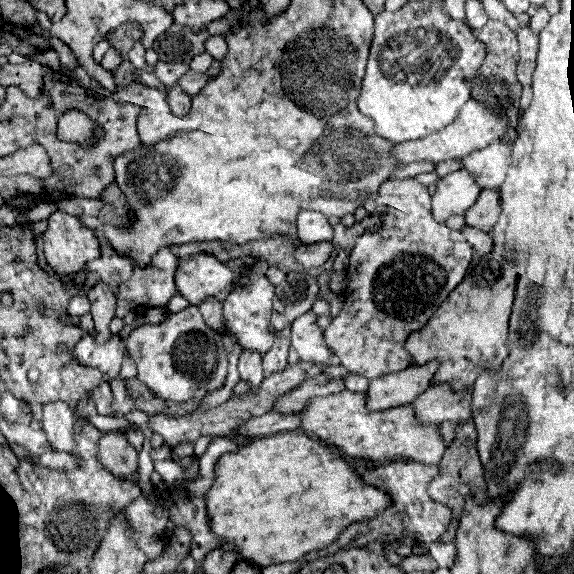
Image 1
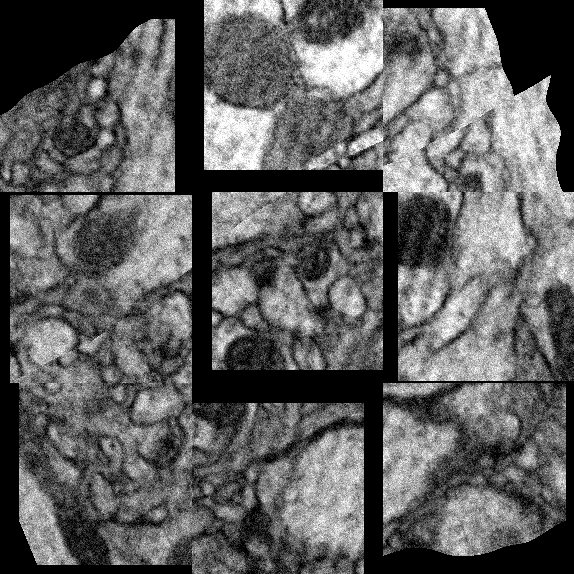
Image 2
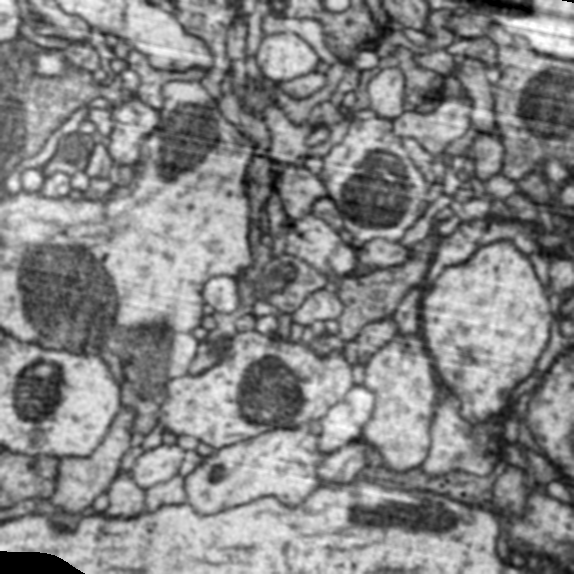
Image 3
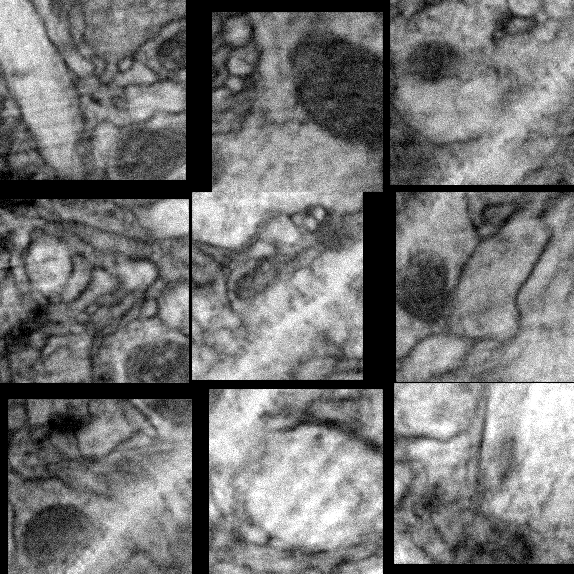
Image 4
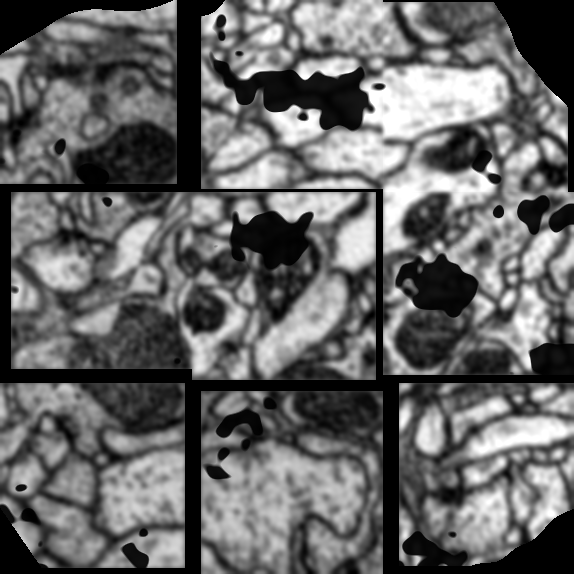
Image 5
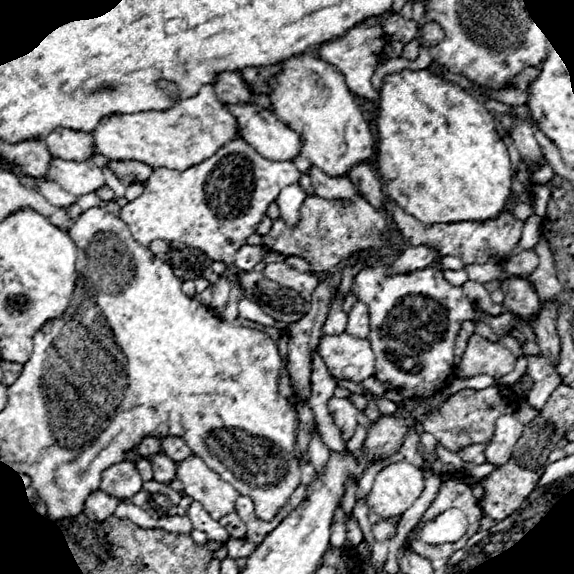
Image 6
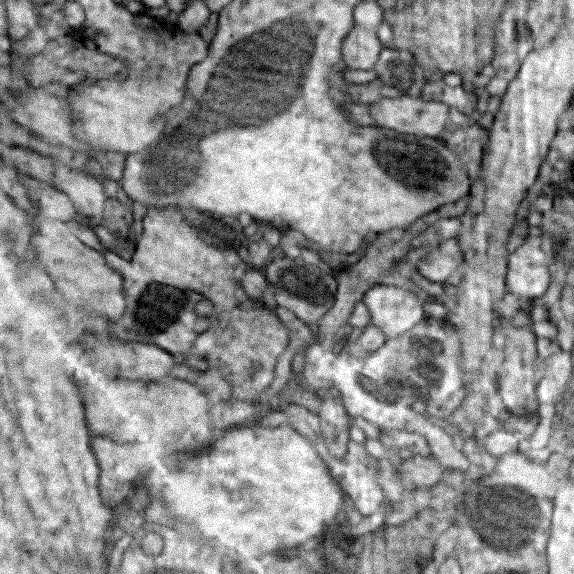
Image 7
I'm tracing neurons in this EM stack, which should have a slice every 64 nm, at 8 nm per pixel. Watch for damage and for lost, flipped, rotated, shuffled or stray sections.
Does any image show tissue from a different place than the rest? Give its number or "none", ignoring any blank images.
5

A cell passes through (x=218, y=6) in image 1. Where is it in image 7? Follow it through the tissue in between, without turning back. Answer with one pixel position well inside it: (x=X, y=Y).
(x=367, y=13)

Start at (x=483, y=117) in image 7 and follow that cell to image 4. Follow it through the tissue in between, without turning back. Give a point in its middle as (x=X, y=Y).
(x=87, y=86)

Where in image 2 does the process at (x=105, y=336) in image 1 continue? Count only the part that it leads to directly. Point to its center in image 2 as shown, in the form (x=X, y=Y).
(x=127, y=357)

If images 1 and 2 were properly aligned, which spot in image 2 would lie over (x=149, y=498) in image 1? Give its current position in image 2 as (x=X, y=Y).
(x=221, y=544)

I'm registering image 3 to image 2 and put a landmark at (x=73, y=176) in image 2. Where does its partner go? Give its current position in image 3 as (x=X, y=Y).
(x=113, y=140)

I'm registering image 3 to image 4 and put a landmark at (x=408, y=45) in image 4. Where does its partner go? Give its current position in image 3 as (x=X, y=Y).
(x=26, y=363)

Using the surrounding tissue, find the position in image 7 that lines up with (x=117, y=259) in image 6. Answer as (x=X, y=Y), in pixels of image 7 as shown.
(x=180, y=179)

